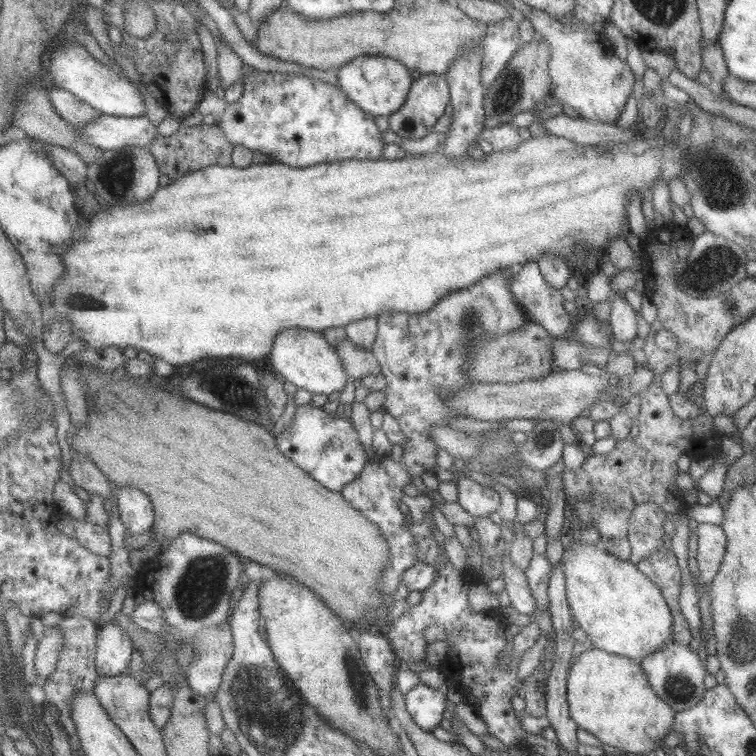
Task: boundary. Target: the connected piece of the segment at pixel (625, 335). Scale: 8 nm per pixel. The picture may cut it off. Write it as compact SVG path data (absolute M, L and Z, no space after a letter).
M612 288L607 300L611 305L609 323L614 339L619 342L626 342L626 340L635 338L637 332L637 314L631 309L631 305L625 301L623 295L614 292Z

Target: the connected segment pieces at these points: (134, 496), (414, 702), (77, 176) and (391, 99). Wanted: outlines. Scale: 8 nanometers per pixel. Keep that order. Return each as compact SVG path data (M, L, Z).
M118 488L118 512L129 534L147 534L154 528L156 509L150 496L140 488Z
M419 683L406 695L408 712L423 730L432 733L443 720L447 699L445 690L435 690Z
M46 144L47 152L58 169L67 177L72 185L84 183L89 180L89 167L75 150L62 146Z
M363 55L354 58L338 71L340 88L365 112L373 116L388 116L406 103L413 81L413 69L400 60L381 55Z

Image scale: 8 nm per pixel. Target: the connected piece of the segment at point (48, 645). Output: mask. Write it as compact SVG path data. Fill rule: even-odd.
M56 627L48 628L45 636L39 640L35 651L34 668L37 674L37 684L43 684L57 671L57 664L63 651L62 630Z

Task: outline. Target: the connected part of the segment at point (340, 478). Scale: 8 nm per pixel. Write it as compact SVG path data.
M311 403L298 407L294 421L278 438L278 445L295 464L333 492L342 492L347 484L356 481L371 465L354 423Z

